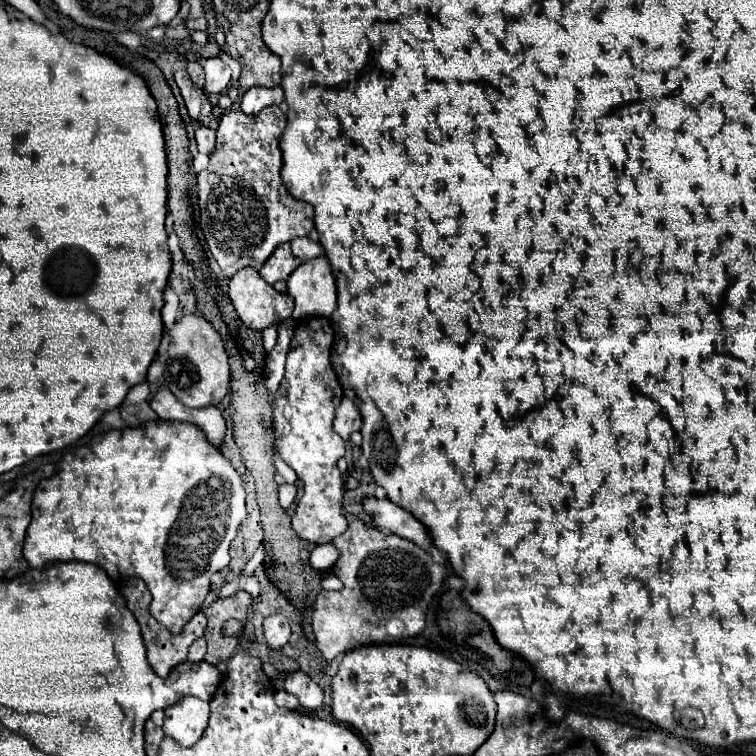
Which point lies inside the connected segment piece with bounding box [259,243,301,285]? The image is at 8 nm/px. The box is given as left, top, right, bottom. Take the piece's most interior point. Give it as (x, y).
(282, 263)

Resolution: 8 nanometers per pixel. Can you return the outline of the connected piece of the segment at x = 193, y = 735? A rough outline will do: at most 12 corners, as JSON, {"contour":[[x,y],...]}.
{"contour":[[183,697],[165,709],[163,733],[181,747],[197,745],[209,703]]}

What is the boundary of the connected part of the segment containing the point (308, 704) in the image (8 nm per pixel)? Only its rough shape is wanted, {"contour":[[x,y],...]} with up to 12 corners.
{"contour":[[303,671],[285,681],[305,709],[323,707],[323,689]]}

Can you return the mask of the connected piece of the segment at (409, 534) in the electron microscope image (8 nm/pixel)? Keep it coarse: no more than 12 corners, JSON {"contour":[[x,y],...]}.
{"contour":[[365,497],[373,523],[429,547],[427,529],[387,497]]}

